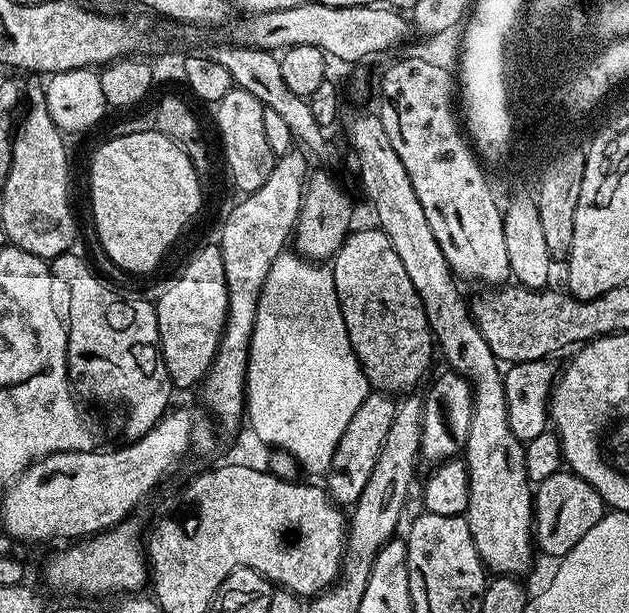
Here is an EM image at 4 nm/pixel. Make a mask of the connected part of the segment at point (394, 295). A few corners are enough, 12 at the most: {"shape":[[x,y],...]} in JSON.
{"shape":[[354,228],[331,260],[374,390],[418,388],[435,357],[391,239]]}

